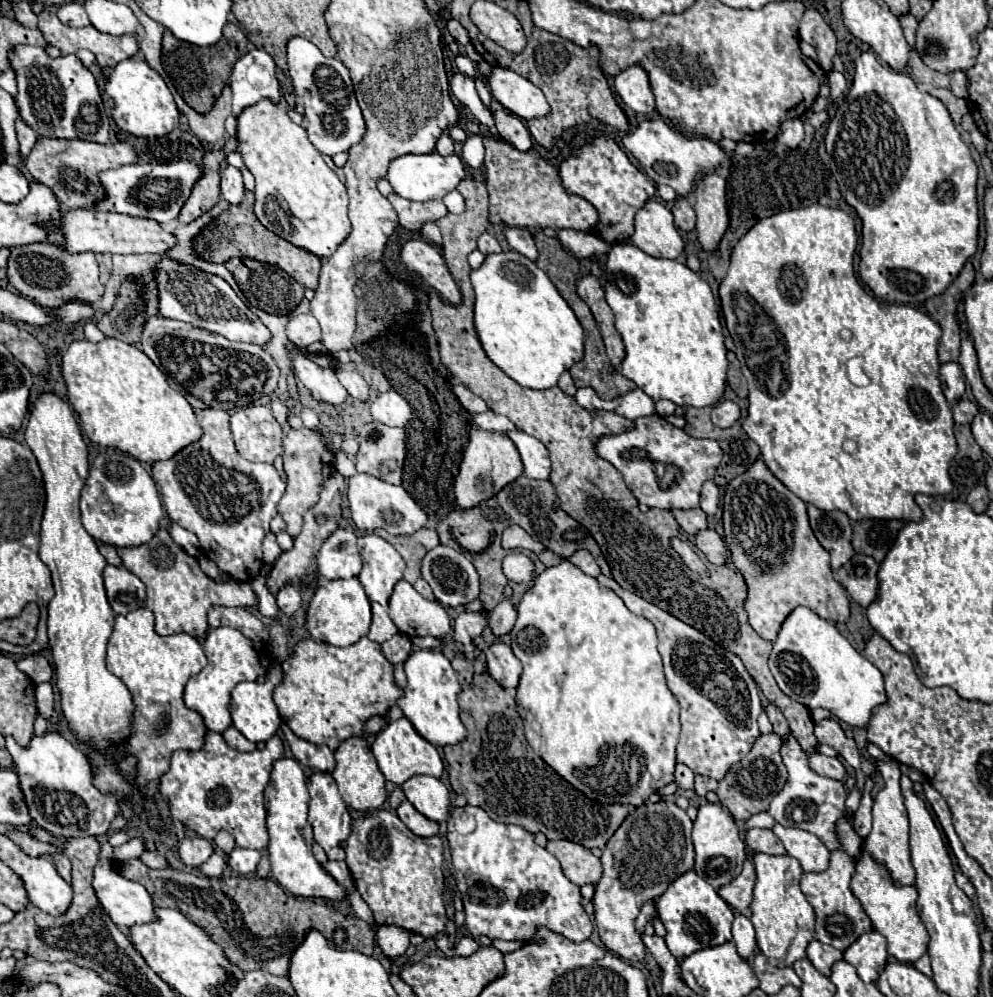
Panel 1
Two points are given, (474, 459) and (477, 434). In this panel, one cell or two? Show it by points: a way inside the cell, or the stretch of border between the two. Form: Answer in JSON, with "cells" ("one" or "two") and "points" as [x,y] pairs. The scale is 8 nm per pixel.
{"cells":"one","points":[[481,447]]}

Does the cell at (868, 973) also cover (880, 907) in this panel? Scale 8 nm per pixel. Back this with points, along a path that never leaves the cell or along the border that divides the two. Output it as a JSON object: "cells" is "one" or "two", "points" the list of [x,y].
{"cells":"two","points":[[873,930],[878,931],[878,933],[881,933],[886,938],[887,952],[889,958]]}

